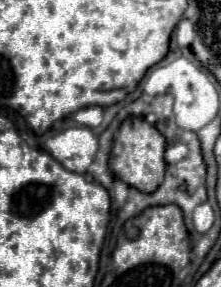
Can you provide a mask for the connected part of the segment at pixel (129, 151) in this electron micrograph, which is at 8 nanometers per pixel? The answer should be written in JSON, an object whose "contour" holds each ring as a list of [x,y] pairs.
{"contour":[[[131,117],[127,121],[123,121],[121,133],[117,133],[113,147],[111,147],[111,157],[109,157],[109,169],[113,171],[115,177],[119,177],[123,183],[127,183],[129,187],[135,187],[143,193],[155,191],[161,185],[161,179],[165,175],[165,139],[163,135],[147,125],[147,121],[143,117]]]}

